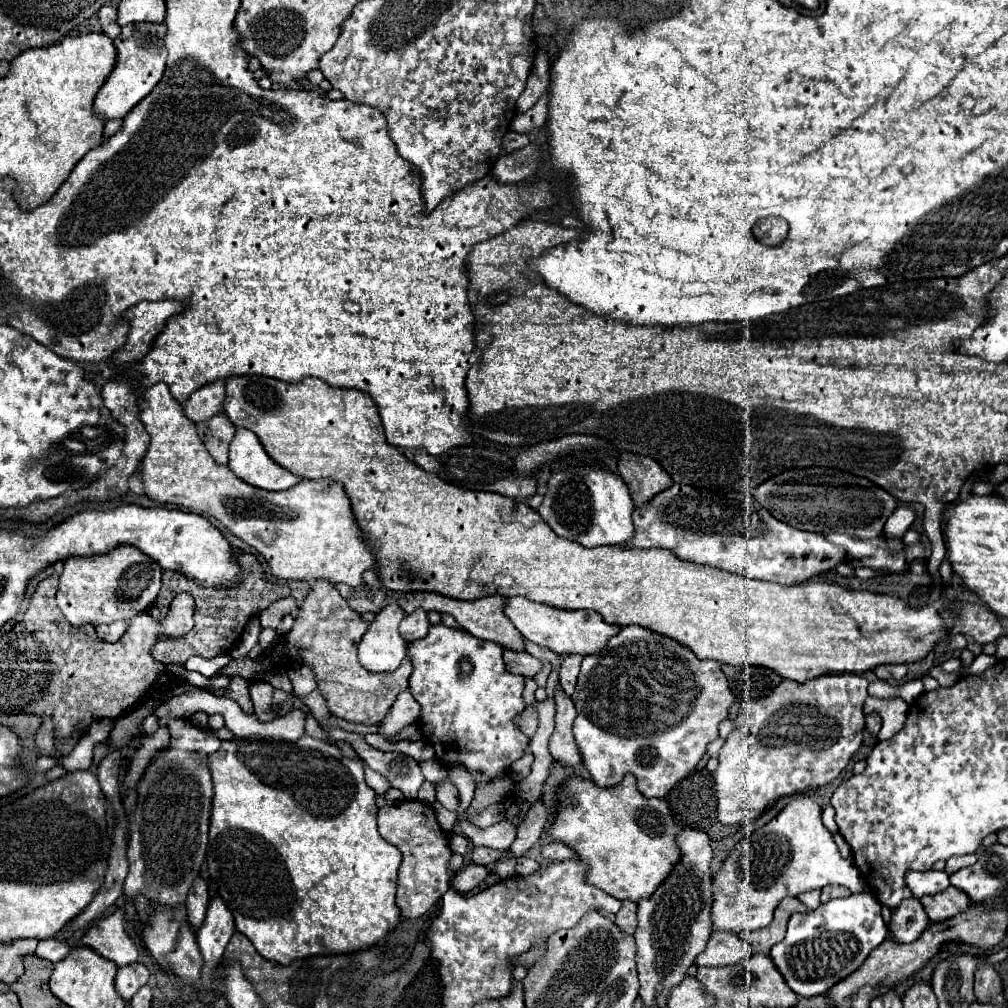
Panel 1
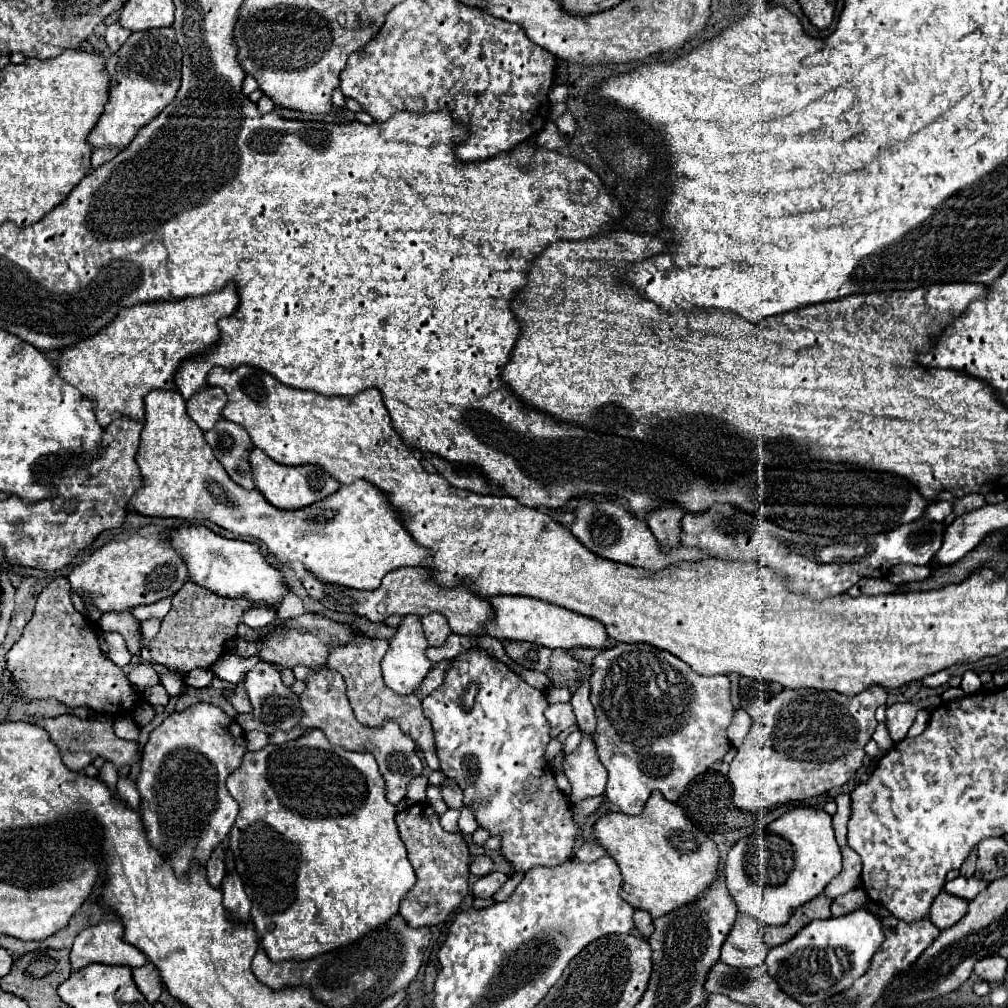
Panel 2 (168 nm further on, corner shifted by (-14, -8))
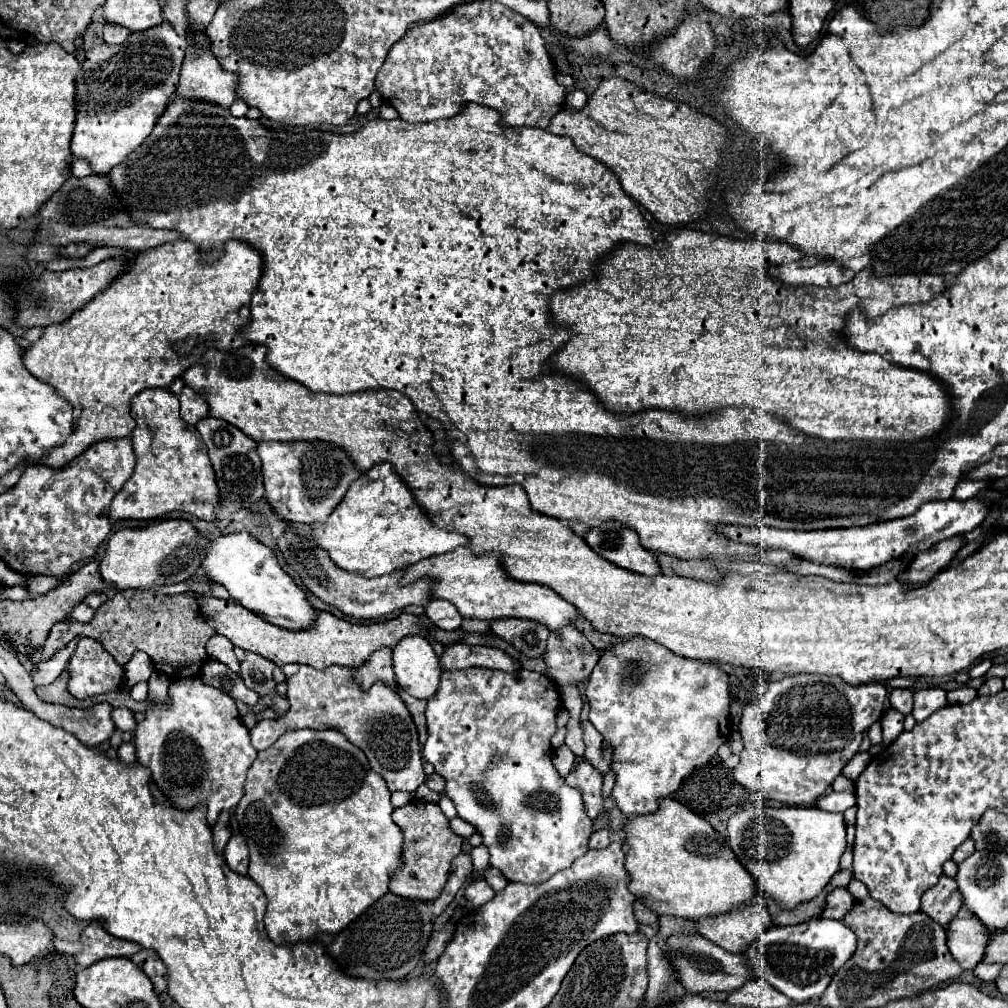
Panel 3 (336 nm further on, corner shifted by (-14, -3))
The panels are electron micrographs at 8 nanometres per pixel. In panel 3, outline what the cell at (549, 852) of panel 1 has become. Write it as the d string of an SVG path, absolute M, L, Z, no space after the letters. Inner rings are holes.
M602 829L602 831L594 831L590 837L590 849L604 849L610 845L610 831Z

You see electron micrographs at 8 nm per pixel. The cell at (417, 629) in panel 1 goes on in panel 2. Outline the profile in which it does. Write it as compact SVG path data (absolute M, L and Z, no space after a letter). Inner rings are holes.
M436 612L432 616L424 616L422 626L424 626L428 646L442 646L448 640L448 636L452 634L446 616L436 614Z

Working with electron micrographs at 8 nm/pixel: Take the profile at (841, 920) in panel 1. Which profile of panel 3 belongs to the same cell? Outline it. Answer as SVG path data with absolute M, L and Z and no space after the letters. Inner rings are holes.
M818 917L790 927L768 925L760 933L760 939L754 941L742 955L750 961L754 977L764 979L792 1001L804 1003L820 999L834 971L838 971L850 959L850 955L854 955L854 947L854 933L846 925L834 919Z

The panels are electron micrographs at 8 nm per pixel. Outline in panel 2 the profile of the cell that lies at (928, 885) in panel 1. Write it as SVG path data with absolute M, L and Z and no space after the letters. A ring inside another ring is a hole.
M962 876L944 884L946 892L964 900L974 900L984 888L986 888L986 882L978 882L976 878L962 878Z

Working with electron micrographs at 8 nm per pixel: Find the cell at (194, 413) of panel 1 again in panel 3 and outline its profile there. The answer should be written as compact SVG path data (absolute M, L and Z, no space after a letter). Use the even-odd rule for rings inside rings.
M184 387L182 393L178 395L180 401L180 417L188 425L196 425L200 419L208 417L208 403L202 393L192 391L190 387Z

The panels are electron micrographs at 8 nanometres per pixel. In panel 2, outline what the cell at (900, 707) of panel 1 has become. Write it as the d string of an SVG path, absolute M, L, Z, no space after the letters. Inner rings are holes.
M880 722L878 726L876 726L876 732L874 732L874 736L872 736L878 744L880 744L880 748L884 748L884 750L888 750L894 742L890 740L890 736L888 736L888 730L886 730L886 726Z

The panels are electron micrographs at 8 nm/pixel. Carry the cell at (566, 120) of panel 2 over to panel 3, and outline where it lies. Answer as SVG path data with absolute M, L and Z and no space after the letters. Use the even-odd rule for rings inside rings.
M574 89L574 91L568 93L568 97L566 97L566 105L568 105L568 107L574 107L574 109L582 109L582 107L586 105L586 99L588 99L588 95L586 95L582 89Z

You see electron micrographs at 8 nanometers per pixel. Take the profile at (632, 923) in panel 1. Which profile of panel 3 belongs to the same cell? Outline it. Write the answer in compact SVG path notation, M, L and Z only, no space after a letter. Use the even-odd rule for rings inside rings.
M642 899L636 901L636 905L634 905L634 915L636 915L636 919L638 919L642 925L654 925L654 923L658 921L658 915L656 915L646 903L642 903Z

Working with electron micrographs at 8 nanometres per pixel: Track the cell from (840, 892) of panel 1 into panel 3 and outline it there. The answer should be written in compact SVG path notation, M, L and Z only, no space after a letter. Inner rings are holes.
M834 889L826 897L826 907L820 913L820 917L840 921L840 919L844 919L846 911L850 911L852 905L854 905L854 897L848 893L848 889Z

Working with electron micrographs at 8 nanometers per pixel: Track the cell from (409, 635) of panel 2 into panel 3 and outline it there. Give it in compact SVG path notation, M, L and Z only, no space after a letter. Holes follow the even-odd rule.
M410 635L392 649L396 683L416 699L430 699L436 695L442 675L440 657L434 653L426 637Z

